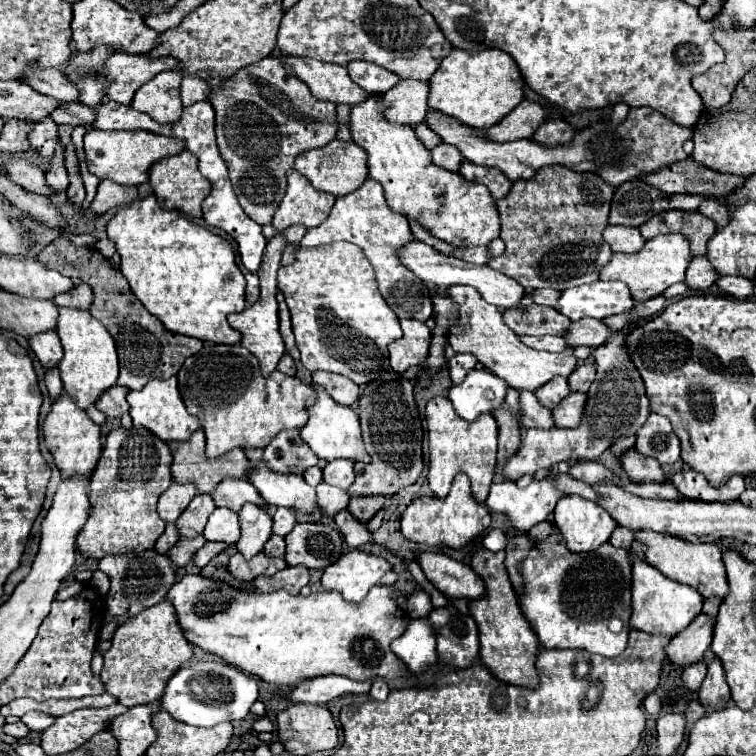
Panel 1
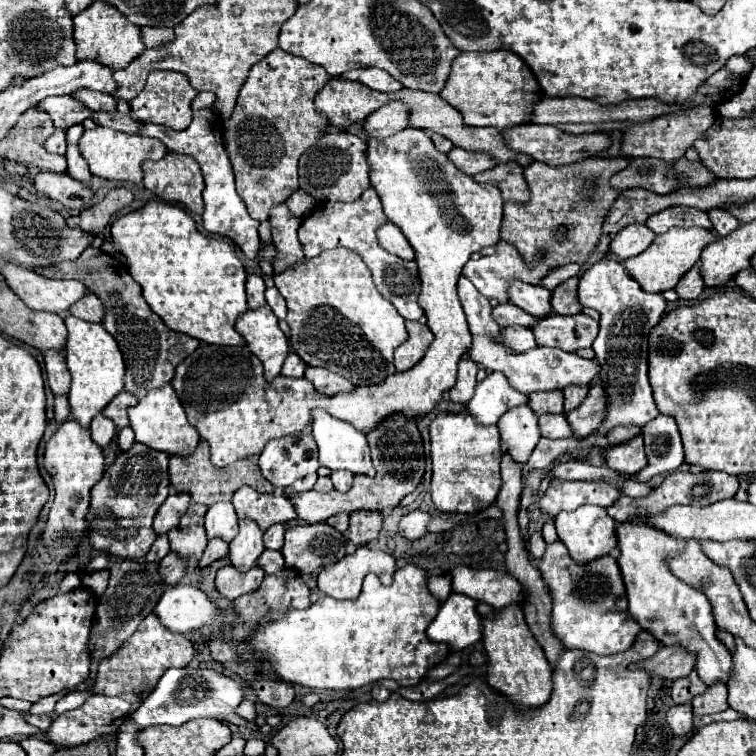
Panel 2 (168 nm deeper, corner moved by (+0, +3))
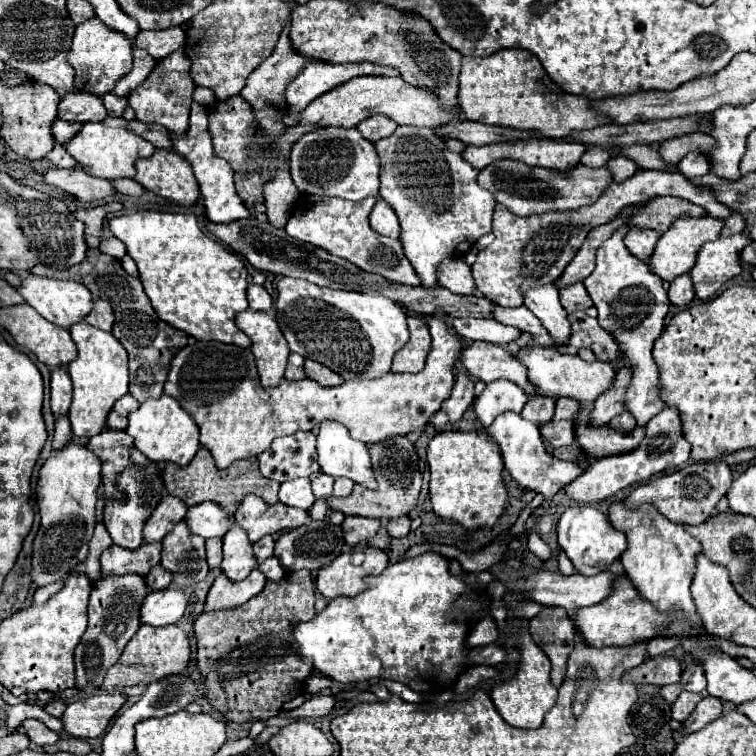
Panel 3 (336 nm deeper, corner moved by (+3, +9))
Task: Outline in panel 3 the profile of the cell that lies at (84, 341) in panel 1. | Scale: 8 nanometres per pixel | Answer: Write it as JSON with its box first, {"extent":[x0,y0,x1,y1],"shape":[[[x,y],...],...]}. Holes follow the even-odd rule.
{"extent":[69,322,129,438],"shape":[[[85,322],[75,324],[75,328],[69,332],[79,352],[77,358],[69,364],[69,376],[73,380],[73,404],[69,410],[69,420],[75,436],[91,438],[107,426],[107,414],[111,406],[129,390],[127,352],[113,334],[93,328]]]}

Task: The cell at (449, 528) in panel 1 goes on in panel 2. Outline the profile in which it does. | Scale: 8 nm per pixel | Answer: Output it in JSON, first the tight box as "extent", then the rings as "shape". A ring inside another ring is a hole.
{"extent":[398,510,432,540],"shape":[[[414,510],[414,512],[406,514],[406,516],[400,520],[398,530],[400,530],[400,534],[402,534],[404,538],[408,538],[408,540],[418,540],[418,538],[422,538],[422,536],[428,532],[430,520],[432,520],[430,512],[426,512],[426,510]]]}

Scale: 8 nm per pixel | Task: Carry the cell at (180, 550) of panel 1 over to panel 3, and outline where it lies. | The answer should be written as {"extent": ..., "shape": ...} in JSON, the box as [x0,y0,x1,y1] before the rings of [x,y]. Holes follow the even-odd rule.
{"extent":[145,566,171,590],"shape":[[[155,566],[147,576],[145,576],[145,584],[149,590],[165,590],[171,584],[171,574],[167,570],[163,570],[161,566]]]}

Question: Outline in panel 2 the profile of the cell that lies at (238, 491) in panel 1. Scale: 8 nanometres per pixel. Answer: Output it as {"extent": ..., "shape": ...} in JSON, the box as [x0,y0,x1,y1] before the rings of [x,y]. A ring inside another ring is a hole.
{"extent":[232,486,294,530],"shape":[[[240,486],[234,496],[232,504],[240,518],[252,518],[258,522],[262,530],[266,530],[274,522],[288,522],[294,520],[294,508],[290,500],[282,494],[260,494],[250,486]]]}

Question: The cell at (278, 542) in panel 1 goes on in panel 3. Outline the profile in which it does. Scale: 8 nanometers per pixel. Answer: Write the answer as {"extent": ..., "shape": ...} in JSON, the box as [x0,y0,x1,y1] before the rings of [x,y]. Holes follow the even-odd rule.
{"extent":[259,556,285,582],"shape":[[[275,556],[269,558],[269,560],[265,560],[263,564],[259,564],[259,570],[261,570],[261,572],[267,576],[267,580],[271,580],[271,582],[283,580],[283,576],[285,576],[285,570],[283,570],[283,566],[279,564],[279,560],[275,560]]]}

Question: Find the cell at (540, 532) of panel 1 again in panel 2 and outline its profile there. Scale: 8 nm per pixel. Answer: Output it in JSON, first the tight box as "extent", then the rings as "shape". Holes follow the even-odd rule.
{"extent":[530,532,546,560],"shape":[[[534,532],[534,534],[530,536],[530,554],[538,560],[538,558],[544,554],[544,548],[546,548],[546,542],[544,542],[542,534],[540,534],[540,532]]]}

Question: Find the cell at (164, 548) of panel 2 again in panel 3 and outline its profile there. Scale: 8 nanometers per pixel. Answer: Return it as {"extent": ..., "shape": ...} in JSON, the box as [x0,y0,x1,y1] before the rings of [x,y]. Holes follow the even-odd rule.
{"extent":[101,544,161,576],"shape":[[[141,544],[139,550],[125,550],[121,546],[111,546],[101,556],[101,576],[123,576],[123,574],[139,574],[147,576],[147,572],[159,564],[161,544]]]}

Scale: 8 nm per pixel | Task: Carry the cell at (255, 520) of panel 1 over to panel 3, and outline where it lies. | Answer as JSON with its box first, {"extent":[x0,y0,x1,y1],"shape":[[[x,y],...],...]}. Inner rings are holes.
{"extent":[221,524,257,582],"shape":[[[237,524],[225,534],[223,538],[223,562],[221,572],[231,582],[241,582],[249,576],[249,572],[257,566],[255,556],[251,550],[251,542],[247,540],[247,534]]]}

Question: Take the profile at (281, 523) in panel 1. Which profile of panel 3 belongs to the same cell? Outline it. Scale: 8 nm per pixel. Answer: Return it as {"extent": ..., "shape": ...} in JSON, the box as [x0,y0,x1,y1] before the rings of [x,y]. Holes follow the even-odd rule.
{"extent":[253,536,275,564],"shape":[[[263,536],[259,542],[253,544],[253,556],[255,556],[257,564],[261,564],[263,560],[273,556],[273,546],[275,546],[275,542],[271,536]]]}

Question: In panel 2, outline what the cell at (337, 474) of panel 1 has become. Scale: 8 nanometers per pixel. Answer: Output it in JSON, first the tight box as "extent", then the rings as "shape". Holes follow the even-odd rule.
{"extent":[330,470,354,492],"shape":[[[334,470],[334,472],[330,474],[330,478],[332,478],[334,488],[336,488],[338,492],[346,492],[346,490],[350,490],[350,486],[352,486],[354,474],[350,474],[348,470]]]}

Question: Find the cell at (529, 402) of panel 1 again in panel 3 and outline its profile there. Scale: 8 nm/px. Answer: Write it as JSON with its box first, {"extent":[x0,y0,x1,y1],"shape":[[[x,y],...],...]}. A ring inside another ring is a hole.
{"extent":[541,420,575,448],"shape":[[[551,420],[549,424],[545,424],[541,428],[541,434],[543,434],[543,440],[553,448],[569,446],[575,440],[575,432],[573,432],[573,422],[571,420],[561,420],[561,422]]]}

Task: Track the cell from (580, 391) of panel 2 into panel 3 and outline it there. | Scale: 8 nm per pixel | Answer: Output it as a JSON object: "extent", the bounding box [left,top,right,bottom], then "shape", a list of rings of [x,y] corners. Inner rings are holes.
{"extent":[553,398,579,420],"shape":[[[557,398],[557,408],[553,420],[573,420],[579,412],[579,402],[571,398]]]}

